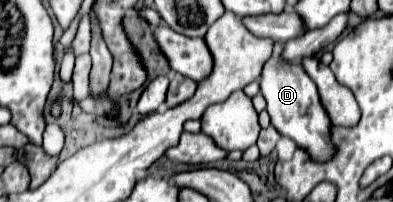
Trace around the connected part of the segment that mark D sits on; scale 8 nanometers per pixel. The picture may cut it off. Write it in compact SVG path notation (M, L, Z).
M278 42L274 43L272 60L264 64L262 70L262 84L260 84L260 94L266 100L266 110L270 114L272 126L282 134L292 138L298 148L306 150L308 156L316 162L326 162L334 156L336 148L330 140L332 132L332 122L328 112L322 108L318 88L314 80L306 74L306 70L300 64L288 64L281 57L282 47Z

